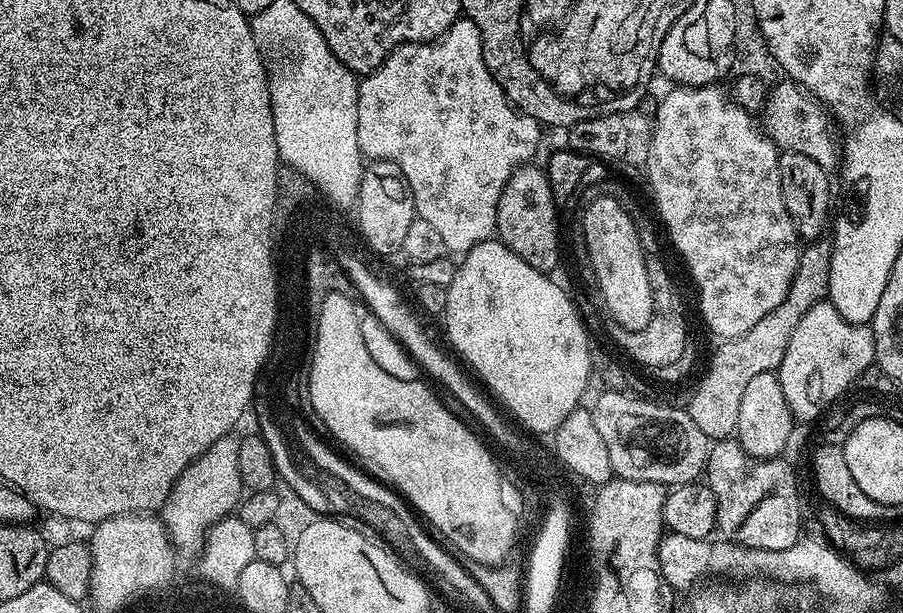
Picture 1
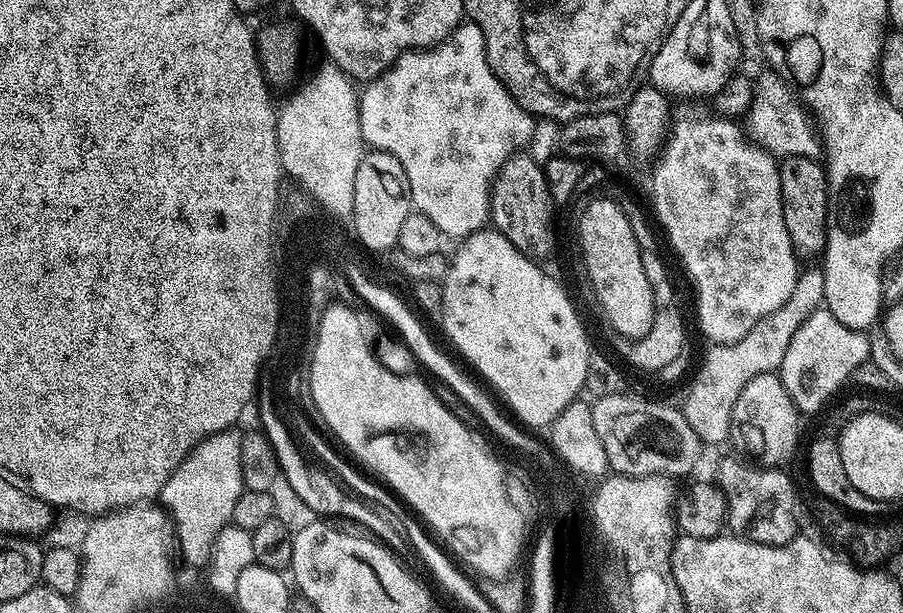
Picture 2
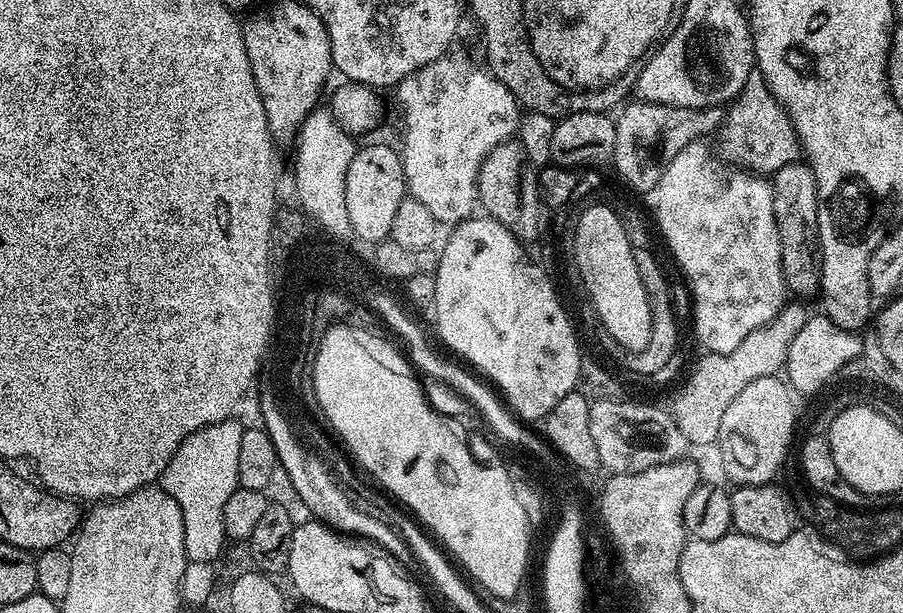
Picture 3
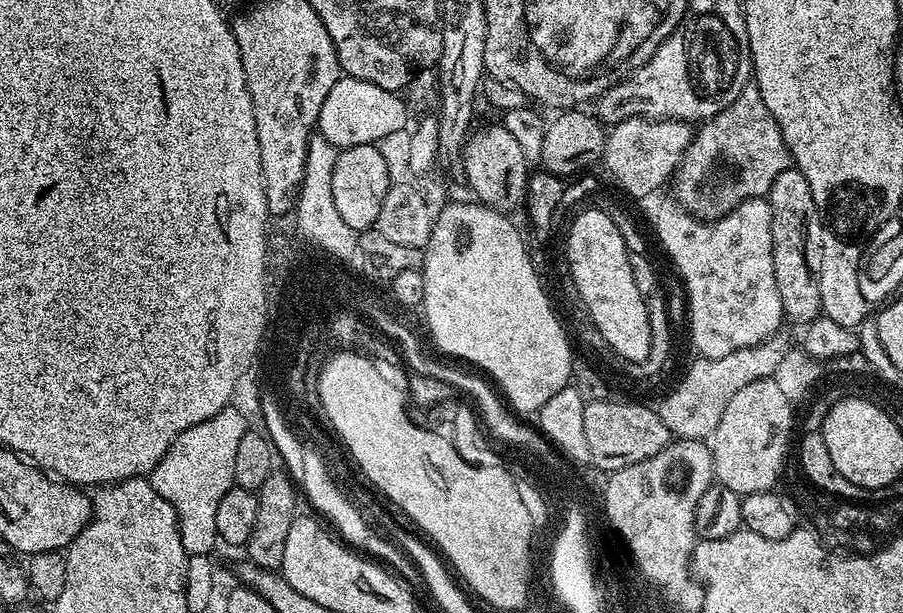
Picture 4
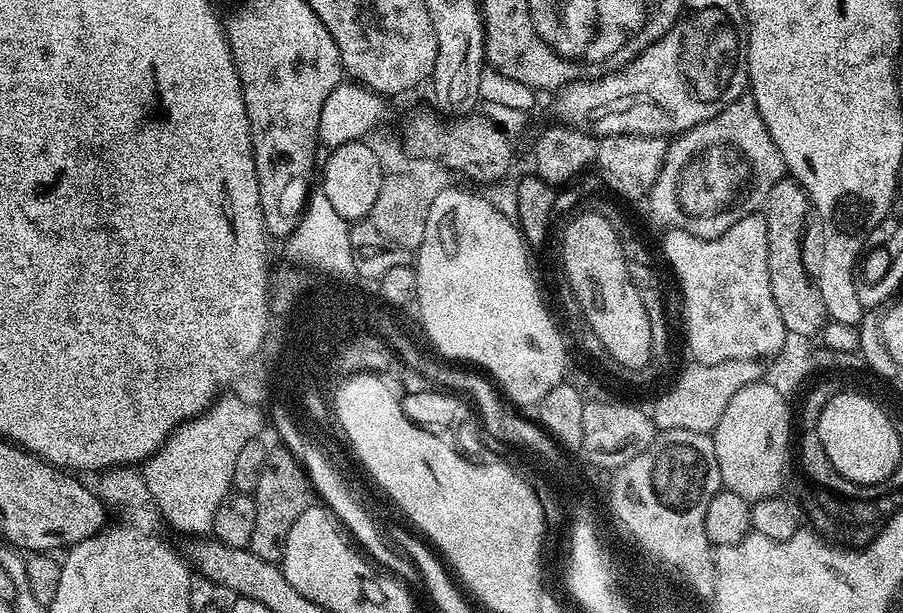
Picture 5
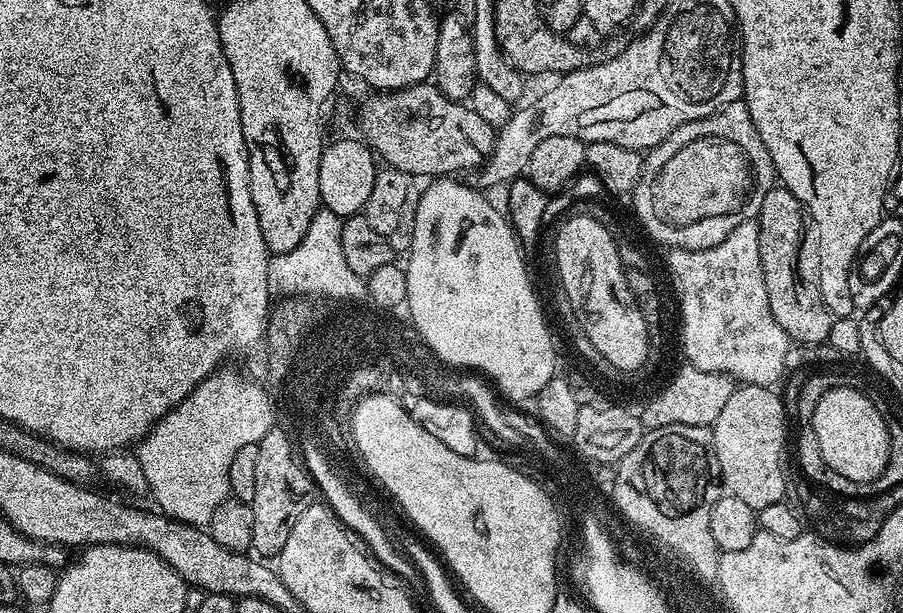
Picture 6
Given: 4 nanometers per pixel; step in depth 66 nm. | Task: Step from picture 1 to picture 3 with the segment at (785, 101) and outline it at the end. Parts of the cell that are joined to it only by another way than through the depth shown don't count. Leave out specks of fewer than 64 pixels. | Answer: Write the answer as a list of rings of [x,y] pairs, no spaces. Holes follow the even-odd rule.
[[[759,70],[748,75],[744,89],[736,95],[734,103],[727,109],[718,138],[722,143],[728,144],[722,153],[725,161],[765,178],[771,177],[782,166],[797,163],[802,156],[800,140],[794,126]]]

